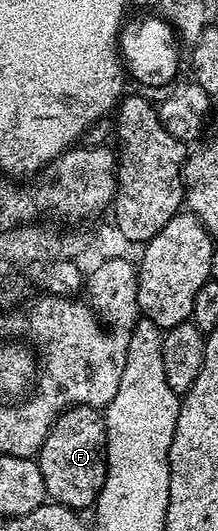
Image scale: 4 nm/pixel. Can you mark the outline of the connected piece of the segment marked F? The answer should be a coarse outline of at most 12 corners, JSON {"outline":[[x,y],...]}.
{"outline":[[62,411],[36,461],[49,501],[89,511],[106,479],[106,420]]}

